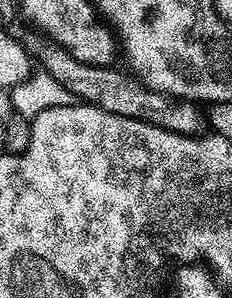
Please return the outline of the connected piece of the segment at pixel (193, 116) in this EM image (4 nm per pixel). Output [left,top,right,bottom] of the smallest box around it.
[22,30,205,136]

